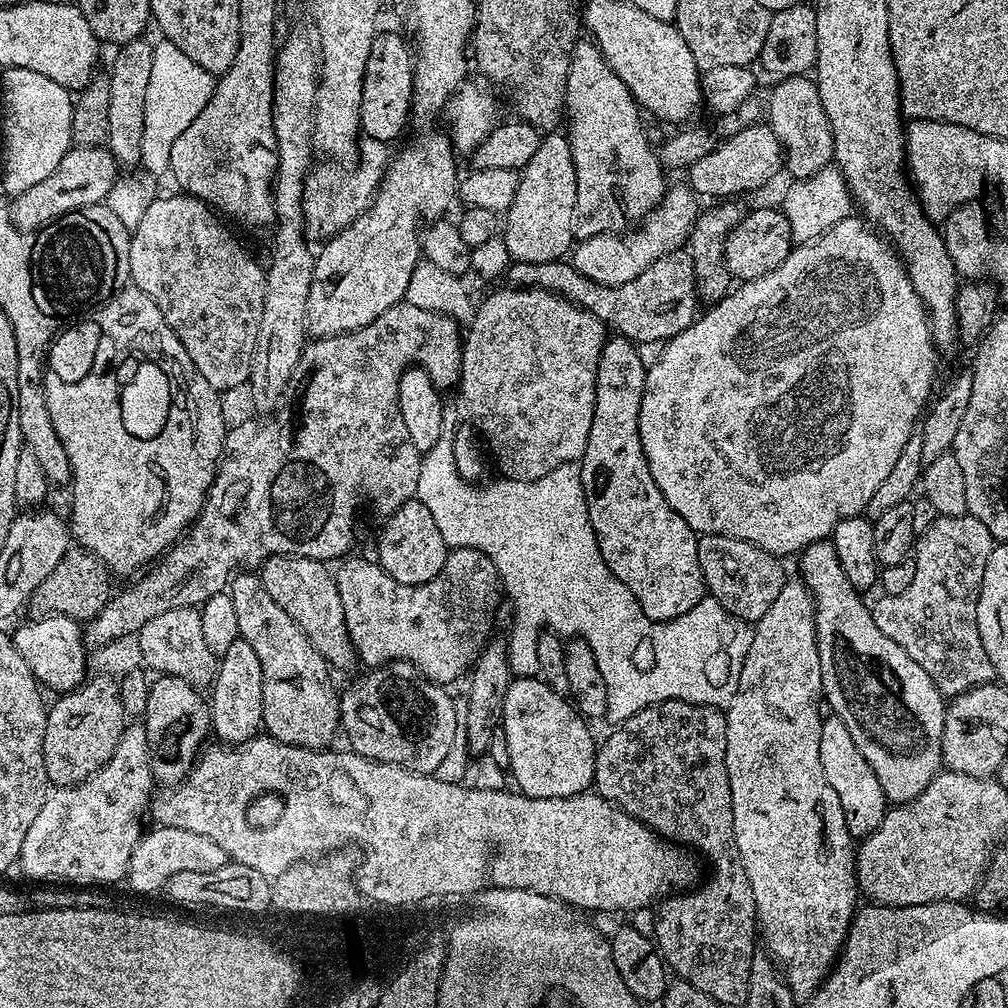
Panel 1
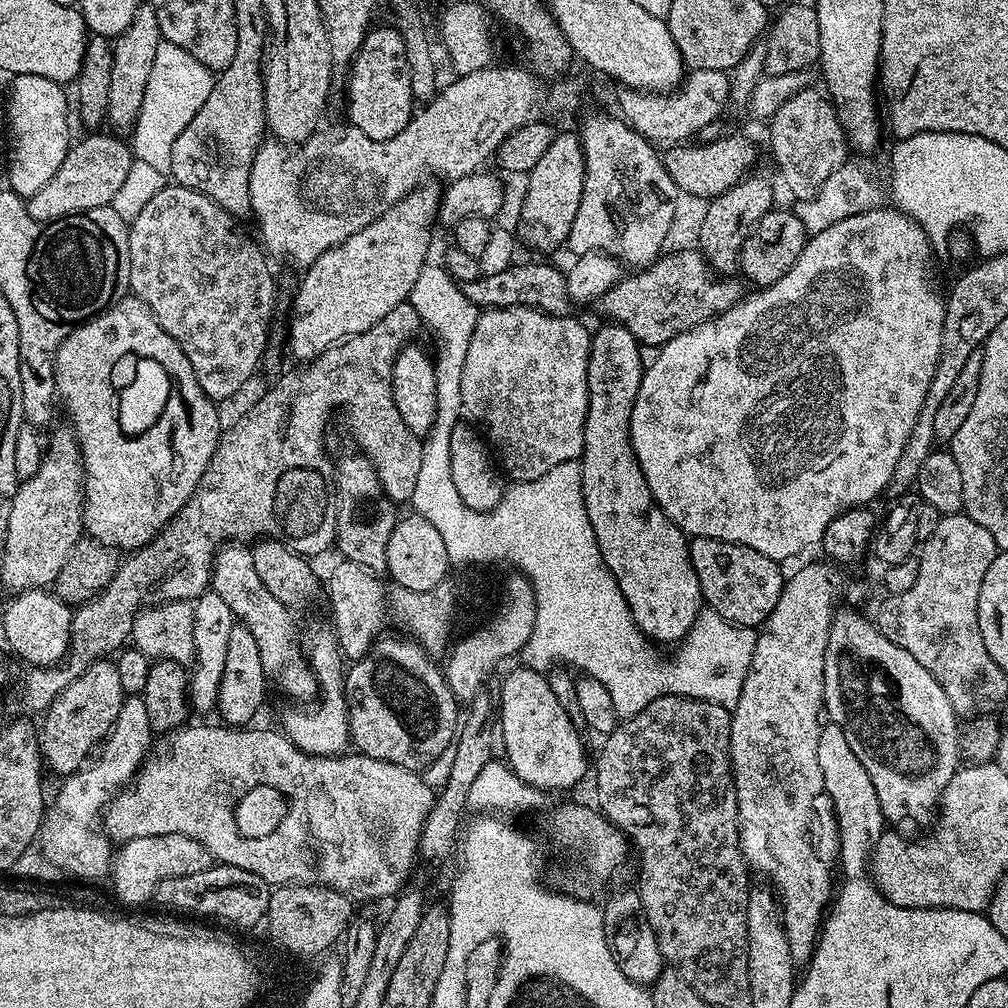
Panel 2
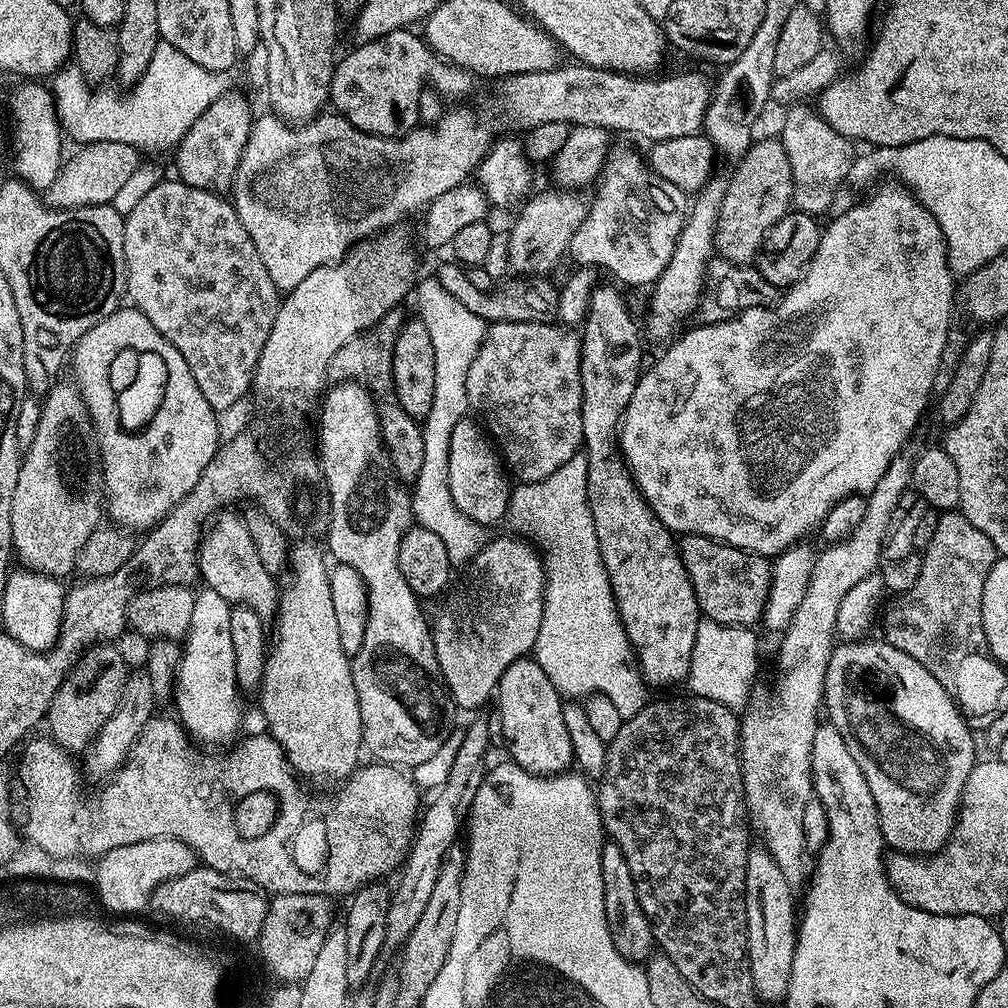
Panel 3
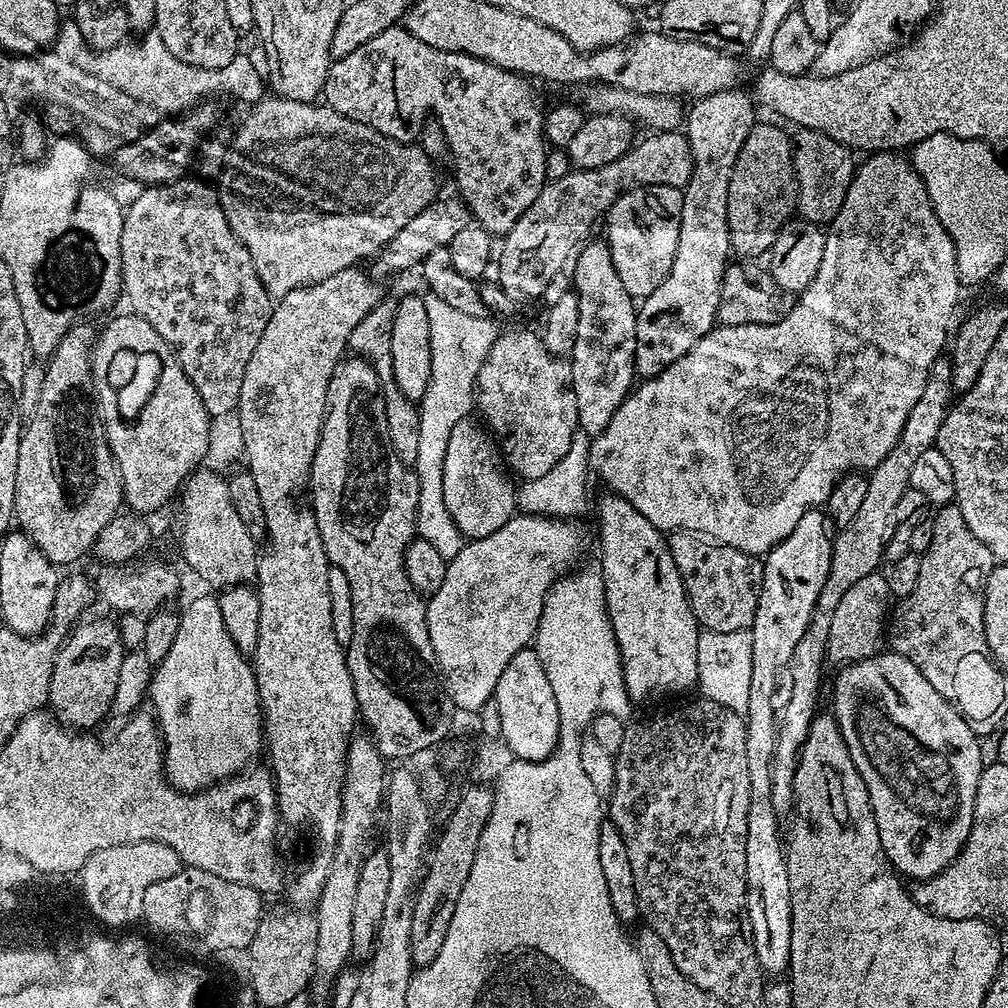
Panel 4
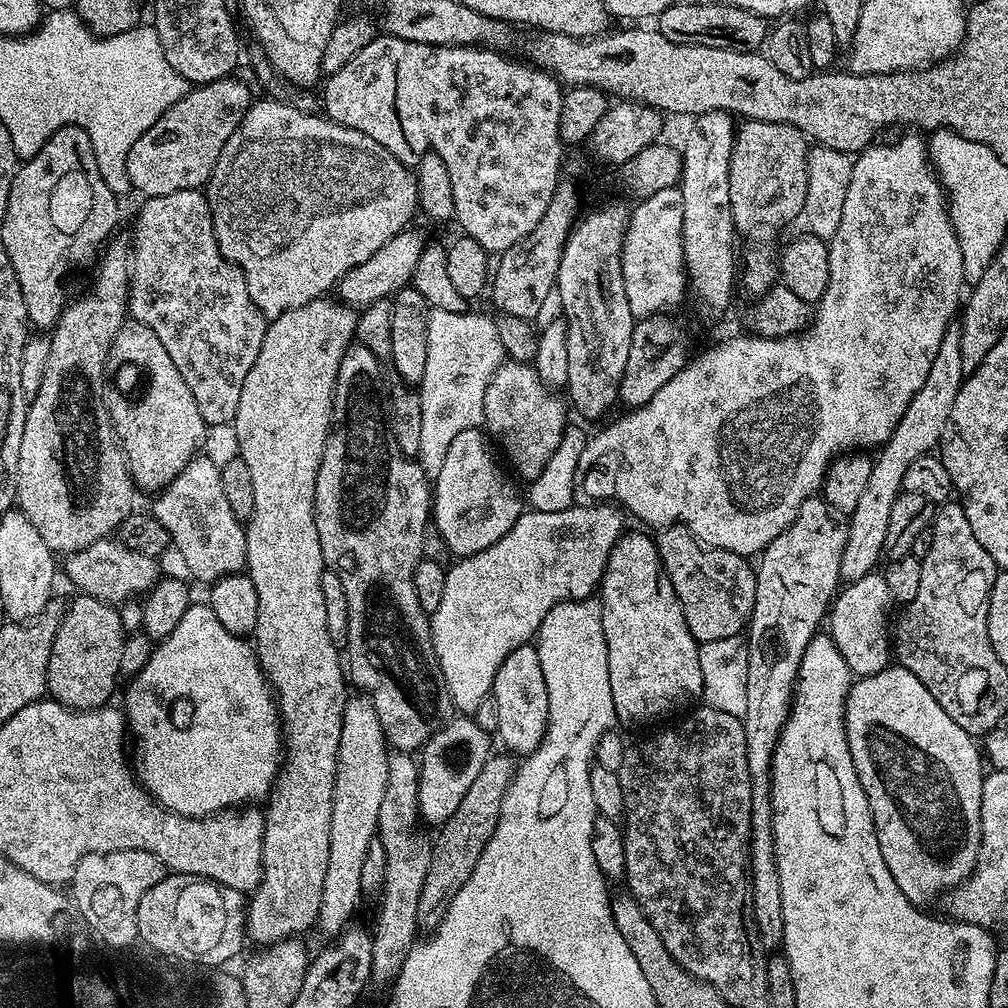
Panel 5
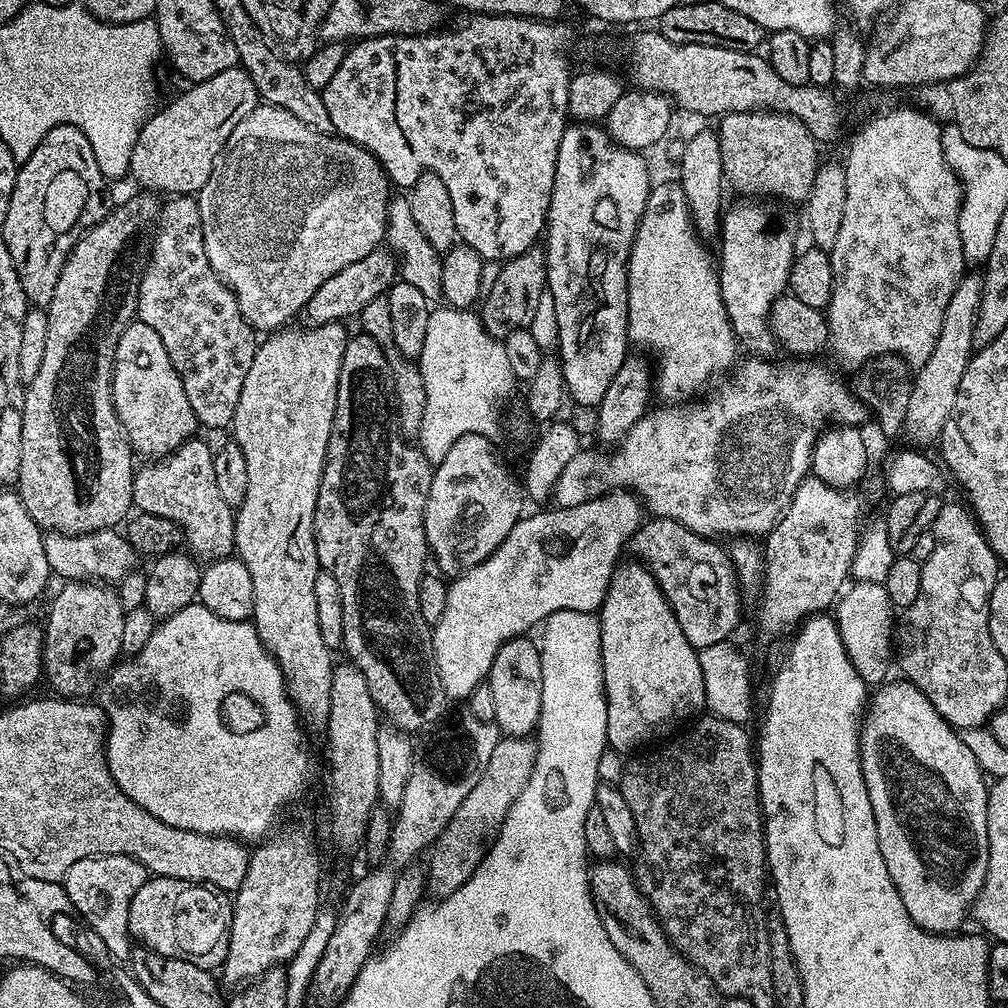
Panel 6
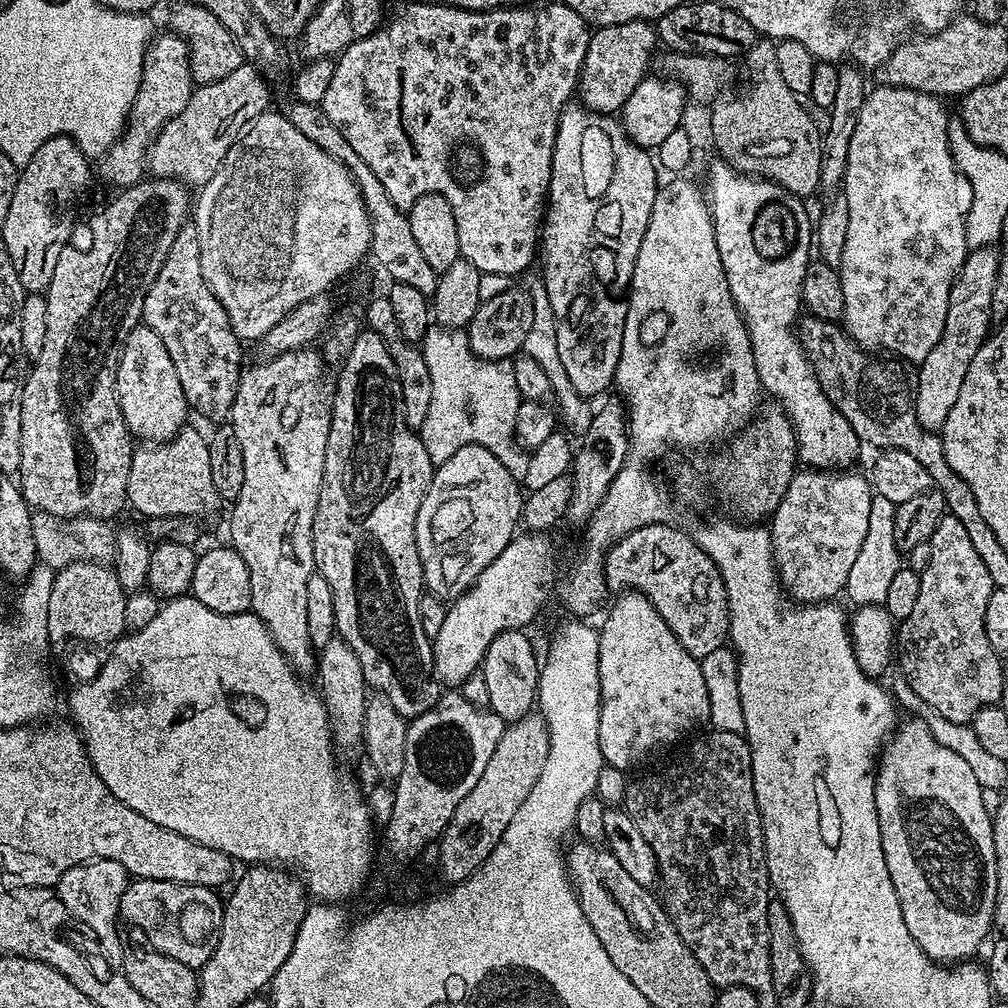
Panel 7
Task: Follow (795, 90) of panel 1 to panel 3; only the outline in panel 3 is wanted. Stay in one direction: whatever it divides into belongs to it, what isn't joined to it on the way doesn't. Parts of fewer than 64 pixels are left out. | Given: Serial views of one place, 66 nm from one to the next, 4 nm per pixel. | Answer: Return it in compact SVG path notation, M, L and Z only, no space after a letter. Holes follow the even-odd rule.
M792 106L787 109L788 117L780 128L778 139L790 162L792 175L792 203L801 212L819 217L820 212L828 212L836 192L847 181L848 171L854 159L853 141L838 134L820 117L819 111L804 106Z

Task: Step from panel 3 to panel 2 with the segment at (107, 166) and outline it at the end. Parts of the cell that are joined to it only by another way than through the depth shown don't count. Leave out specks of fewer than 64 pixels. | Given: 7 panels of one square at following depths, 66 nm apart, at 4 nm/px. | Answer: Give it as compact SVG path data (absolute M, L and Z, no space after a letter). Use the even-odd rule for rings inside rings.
M88 134L85 140L80 140L77 144L75 141L69 147L66 158L62 158L62 166L58 166L54 178L50 178L50 182L46 182L46 186L42 186L38 194L27 197L28 213L37 224L45 225L53 220L61 220L63 216L75 216L78 212L107 208L113 203L112 199L123 190L124 183L127 182L128 175L132 172L132 164L134 165L131 147L125 141L123 144L116 136L96 135L100 134Z

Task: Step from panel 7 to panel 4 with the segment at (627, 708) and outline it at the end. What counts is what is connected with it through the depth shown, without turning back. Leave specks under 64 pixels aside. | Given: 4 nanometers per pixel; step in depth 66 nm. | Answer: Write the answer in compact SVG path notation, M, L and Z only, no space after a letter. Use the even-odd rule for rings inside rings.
M615 494L600 500L596 512L600 515L600 561L598 567L604 579L604 593L608 607L608 621L612 623L616 645L620 651L624 688L629 701L656 700L675 692L695 689L698 684L698 638L702 631L696 623L688 595L674 566L665 533L642 518L630 502Z

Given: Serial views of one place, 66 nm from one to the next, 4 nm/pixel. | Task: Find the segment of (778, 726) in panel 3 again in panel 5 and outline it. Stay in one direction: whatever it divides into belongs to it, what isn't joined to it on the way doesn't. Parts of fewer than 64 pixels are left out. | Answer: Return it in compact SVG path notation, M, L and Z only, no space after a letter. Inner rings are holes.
M953 322L948 325L942 338L942 346L938 346L938 354L934 354L934 363L930 366L930 374L926 374L926 382L922 382L922 390L914 394L906 414L902 414L890 438L875 453L870 479L866 481L862 498L847 517L848 545L842 554L840 567L840 575L845 581L860 579L877 567L875 564L884 552L886 526L890 526L890 510L900 497L906 470L910 470L917 458L929 455L939 445L946 418L950 418L954 398L958 398L958 390L965 375L962 370L960 326L959 323Z

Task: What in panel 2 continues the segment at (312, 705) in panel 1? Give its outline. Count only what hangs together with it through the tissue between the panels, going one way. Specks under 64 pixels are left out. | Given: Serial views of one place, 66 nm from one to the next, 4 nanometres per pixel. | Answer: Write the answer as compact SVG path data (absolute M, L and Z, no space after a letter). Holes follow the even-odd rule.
M229 542L223 545L214 557L210 588L211 591L217 592L222 598L222 602L226 602L226 606L230 606L233 617L239 623L247 626L250 634L254 634L254 639L258 642L258 650L262 650L262 666L269 681L275 687L277 684L292 699L289 701L315 701L318 696L316 675L312 673L312 668L308 665L308 657L305 649L302 647L301 637L300 640L296 637L296 624L292 621L293 613L282 601L274 598L274 594L270 594L270 590L266 590L266 586L262 583L262 578L258 578L258 570L254 570L254 558L252 557L251 547L245 546L240 542Z

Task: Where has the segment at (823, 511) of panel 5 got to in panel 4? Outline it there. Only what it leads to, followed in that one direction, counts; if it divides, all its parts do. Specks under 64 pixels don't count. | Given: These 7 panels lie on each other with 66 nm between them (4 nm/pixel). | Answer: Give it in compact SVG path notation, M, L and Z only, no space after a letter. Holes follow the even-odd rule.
M813 510L807 512L806 514L802 514L802 519L798 522L798 526L794 526L794 530L790 530L790 534L786 534L786 538L782 538L782 542L778 542L778 546L774 546L770 551L763 557L762 563L764 565L764 573L762 574L762 590L758 594L758 610L754 610L754 622L752 623L752 627L750 629L752 633L752 650L753 650L753 664L752 664L752 672L750 673L750 706L748 707L746 713L746 719L744 721L744 725L746 726L746 770L750 774L750 810L748 811L748 817L746 818L746 906L748 907L748 913L750 914L750 930L752 931L752 937L754 938L754 954L758 954L758 966L765 974L772 978L780 978L785 975L789 971L788 963L790 962L790 930L792 929L792 891L790 890L790 878L788 877L788 871L786 870L786 862L788 861L788 857L786 855L786 844L785 841L782 839L782 832L780 836L780 822L776 818L778 816L778 809L774 806L774 802L772 801L772 760L776 756L776 729L778 727L778 717L781 712L784 711L784 707L786 706L786 702L790 702L790 698L792 697L792 659L794 658L794 650L798 650L798 642L802 642L802 638L806 634L806 630L810 626L810 622L812 621L812 615L814 614L814 610L816 609L816 603L818 602L818 594L822 594L822 586L826 586L826 578L830 574L830 562L832 561L832 542L834 539L834 528L833 525L830 523L827 515L823 511L820 510Z

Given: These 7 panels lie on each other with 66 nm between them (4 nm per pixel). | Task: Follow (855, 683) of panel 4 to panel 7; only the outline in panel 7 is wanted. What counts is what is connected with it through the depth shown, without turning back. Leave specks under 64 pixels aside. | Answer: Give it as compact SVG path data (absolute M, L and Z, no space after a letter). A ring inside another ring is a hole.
M908 718L904 724L893 731L890 739L881 748L876 765L876 789L874 790L874 802L876 803L876 817L878 818L878 830L882 834L882 854L886 858L886 870L890 870L890 882L894 886L894 894L898 894L898 906L902 906L902 918L906 918L906 930L922 946L922 950L932 960L945 966L955 965L957 962L968 962L980 948L980 943L988 936L988 931L993 931L996 918L996 891L998 890L998 874L996 873L996 851L994 850L994 834L992 822L994 819L990 808L984 805L986 789L974 778L969 763L950 750L936 742L933 734L924 724L923 719Z

